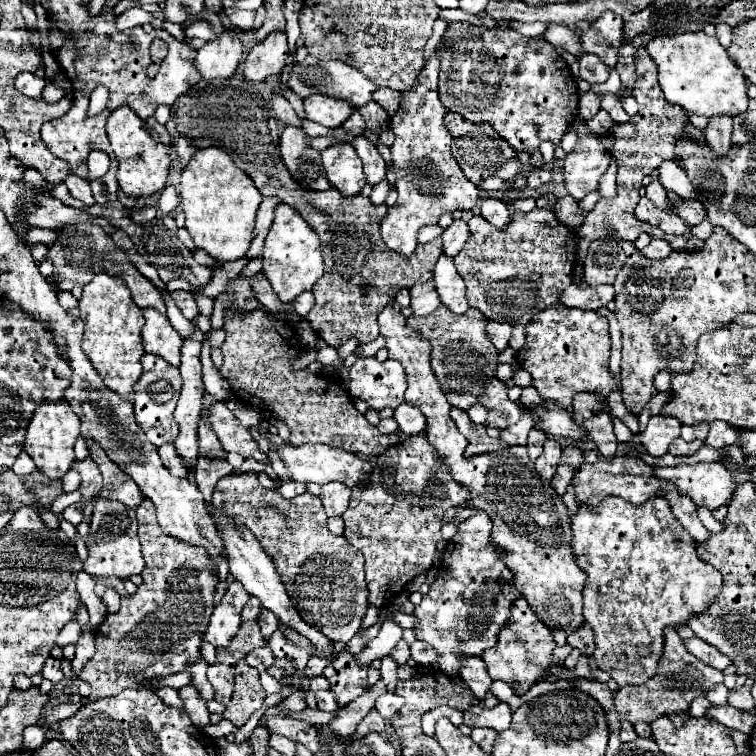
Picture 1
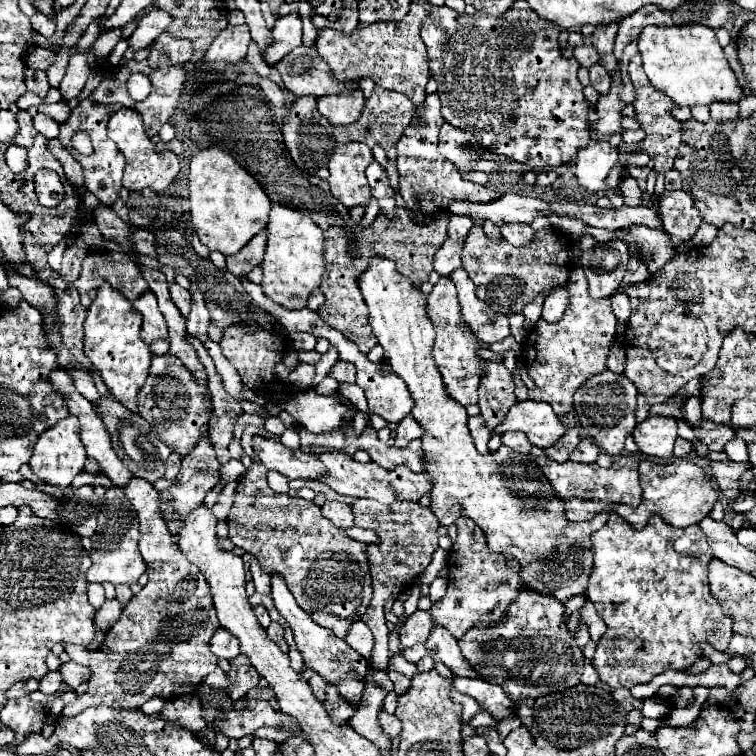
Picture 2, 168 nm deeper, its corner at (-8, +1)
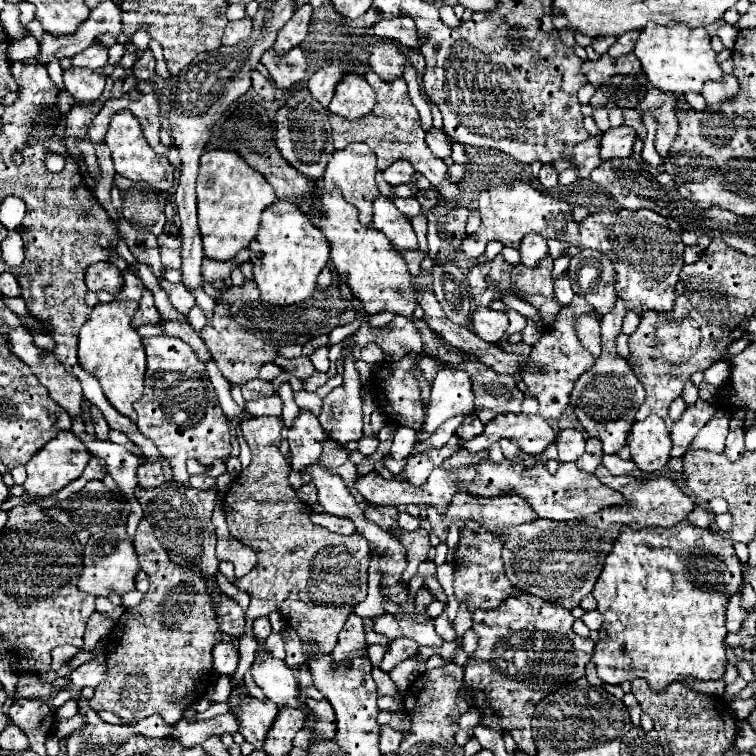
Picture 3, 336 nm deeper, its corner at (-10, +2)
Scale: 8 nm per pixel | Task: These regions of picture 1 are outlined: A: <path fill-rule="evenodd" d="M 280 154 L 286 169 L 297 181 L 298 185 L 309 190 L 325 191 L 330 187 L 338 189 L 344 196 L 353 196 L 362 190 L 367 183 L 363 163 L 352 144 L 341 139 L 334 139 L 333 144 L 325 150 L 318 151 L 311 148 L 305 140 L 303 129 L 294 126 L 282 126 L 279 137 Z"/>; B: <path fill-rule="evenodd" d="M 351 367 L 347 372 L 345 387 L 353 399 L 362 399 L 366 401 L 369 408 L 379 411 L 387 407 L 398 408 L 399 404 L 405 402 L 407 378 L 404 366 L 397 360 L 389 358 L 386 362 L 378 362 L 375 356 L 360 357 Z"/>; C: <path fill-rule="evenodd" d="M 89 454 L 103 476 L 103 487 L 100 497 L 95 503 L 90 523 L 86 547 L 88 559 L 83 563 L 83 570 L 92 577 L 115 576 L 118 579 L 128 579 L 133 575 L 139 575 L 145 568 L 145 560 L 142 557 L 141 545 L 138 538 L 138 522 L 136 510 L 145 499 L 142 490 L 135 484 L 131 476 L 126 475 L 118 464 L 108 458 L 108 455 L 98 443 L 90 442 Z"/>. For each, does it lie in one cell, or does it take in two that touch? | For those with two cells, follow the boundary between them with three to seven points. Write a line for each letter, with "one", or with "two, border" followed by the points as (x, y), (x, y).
A: two, border (321, 151), (320, 161), (322, 170), (333, 186)
B: one
C: two, border (101, 498), (116, 500), (135, 511)

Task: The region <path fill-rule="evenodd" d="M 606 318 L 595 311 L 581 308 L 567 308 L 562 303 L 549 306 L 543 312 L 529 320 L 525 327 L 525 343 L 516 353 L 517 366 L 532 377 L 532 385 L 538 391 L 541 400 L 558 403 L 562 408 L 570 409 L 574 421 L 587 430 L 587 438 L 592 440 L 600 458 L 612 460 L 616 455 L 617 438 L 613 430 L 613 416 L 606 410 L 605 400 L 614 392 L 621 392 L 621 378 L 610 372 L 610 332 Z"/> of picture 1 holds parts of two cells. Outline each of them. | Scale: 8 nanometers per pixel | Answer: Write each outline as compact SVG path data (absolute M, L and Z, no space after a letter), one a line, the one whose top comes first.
M562 303L549 306L543 312L529 320L525 327L525 343L520 352L516 353L517 366L525 370L532 377L532 385L538 391L541 400L558 403L562 408L570 409L574 396L588 392L607 398L614 392L621 392L621 378L616 378L610 372L610 332L606 318L602 318L595 311L581 308L567 308Z
M583 392L576 394L570 411L574 421L587 430L600 458L612 460L616 455L617 438L613 430L613 416L606 410L606 398Z

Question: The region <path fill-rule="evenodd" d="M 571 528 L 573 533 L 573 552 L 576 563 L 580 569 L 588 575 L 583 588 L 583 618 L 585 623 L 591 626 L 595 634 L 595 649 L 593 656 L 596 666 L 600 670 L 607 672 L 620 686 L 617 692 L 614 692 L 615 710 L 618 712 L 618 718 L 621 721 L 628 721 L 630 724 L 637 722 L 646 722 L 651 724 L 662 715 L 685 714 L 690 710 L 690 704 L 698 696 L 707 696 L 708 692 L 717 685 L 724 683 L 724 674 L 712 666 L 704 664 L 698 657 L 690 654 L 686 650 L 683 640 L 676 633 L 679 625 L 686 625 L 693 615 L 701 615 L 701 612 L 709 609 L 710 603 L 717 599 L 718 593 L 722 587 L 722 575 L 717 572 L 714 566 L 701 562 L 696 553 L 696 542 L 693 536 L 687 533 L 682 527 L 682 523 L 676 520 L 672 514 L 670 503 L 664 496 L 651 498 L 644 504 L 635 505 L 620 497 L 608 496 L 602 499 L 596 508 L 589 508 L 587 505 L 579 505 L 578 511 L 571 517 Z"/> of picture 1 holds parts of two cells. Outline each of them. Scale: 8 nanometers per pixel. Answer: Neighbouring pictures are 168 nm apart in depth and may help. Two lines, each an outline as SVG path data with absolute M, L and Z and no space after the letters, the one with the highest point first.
M608 496L602 499L596 508L589 508L587 505L579 505L578 511L571 517L571 528L573 533L573 552L575 554L576 563L580 569L588 575L583 588L583 618L585 623L591 626L595 634L595 649L593 656L596 666L600 670L607 672L613 678L617 685L626 687L628 685L645 684L649 678L652 678L657 672L658 661L661 659L663 651L663 643L665 643L665 628L686 625L693 615L701 615L701 612L709 609L710 603L717 599L718 593L722 587L722 575L717 572L714 566L701 562L696 553L696 542L693 536L687 533L682 527L682 523L676 520L672 514L670 503L664 496L651 498L644 504L635 505L620 497Z
M675 627L665 628L662 656L652 678L645 684L619 687L618 691L614 692L615 710L621 721L628 721L633 725L637 722L651 724L662 715L685 714L695 698L707 696L712 688L724 683L723 672L690 654L676 631Z

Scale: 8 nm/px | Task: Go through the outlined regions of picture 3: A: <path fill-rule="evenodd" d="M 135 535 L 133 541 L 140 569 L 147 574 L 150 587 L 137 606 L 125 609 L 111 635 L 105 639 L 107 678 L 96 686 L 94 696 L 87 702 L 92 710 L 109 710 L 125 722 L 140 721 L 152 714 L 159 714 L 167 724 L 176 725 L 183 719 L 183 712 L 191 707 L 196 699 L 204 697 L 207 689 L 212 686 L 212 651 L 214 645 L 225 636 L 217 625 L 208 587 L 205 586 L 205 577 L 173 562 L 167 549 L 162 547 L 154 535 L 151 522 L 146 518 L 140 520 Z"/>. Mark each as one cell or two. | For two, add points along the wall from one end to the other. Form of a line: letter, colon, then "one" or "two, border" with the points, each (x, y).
A: one

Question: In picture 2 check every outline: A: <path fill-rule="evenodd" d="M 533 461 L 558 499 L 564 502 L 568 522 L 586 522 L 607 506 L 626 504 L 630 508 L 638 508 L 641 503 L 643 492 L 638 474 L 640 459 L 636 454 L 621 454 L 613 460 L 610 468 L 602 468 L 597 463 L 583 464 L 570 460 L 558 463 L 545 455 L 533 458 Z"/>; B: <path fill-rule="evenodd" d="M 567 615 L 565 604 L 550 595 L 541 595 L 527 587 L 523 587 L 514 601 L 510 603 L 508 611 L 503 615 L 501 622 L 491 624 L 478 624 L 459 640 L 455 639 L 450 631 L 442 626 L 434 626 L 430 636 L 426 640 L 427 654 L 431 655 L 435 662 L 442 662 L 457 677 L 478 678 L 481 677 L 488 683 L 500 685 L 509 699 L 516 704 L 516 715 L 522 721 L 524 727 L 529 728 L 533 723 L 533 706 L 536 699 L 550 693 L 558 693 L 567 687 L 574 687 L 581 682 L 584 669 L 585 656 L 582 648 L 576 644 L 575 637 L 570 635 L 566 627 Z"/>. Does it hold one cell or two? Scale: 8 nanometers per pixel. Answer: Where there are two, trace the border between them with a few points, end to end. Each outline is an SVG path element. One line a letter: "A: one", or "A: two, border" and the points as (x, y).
A: one
B: two, border (458, 640), (457, 643), (461, 653), (481, 676)

